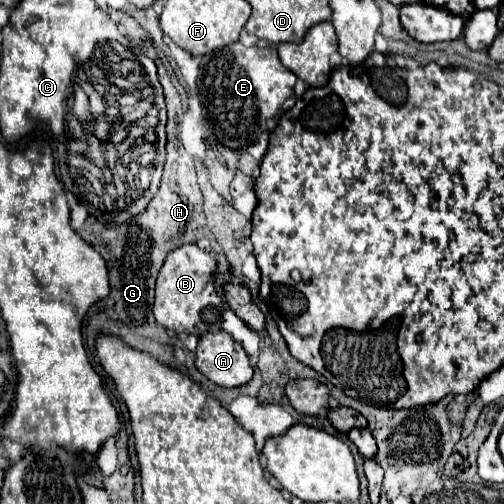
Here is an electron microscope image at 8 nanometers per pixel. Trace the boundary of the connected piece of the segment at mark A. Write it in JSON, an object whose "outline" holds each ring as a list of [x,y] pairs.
{"outline":[[[224,330],[206,332],[196,350],[196,368],[214,384],[222,388],[236,388],[246,384],[254,370],[244,348]]]}

